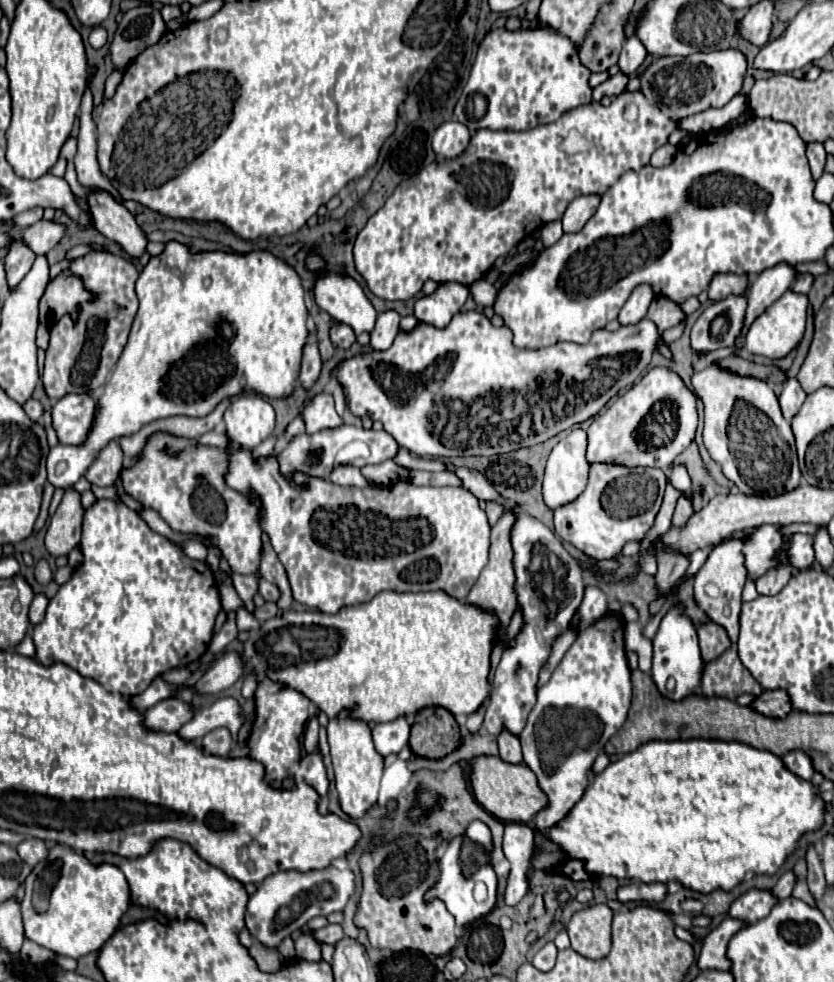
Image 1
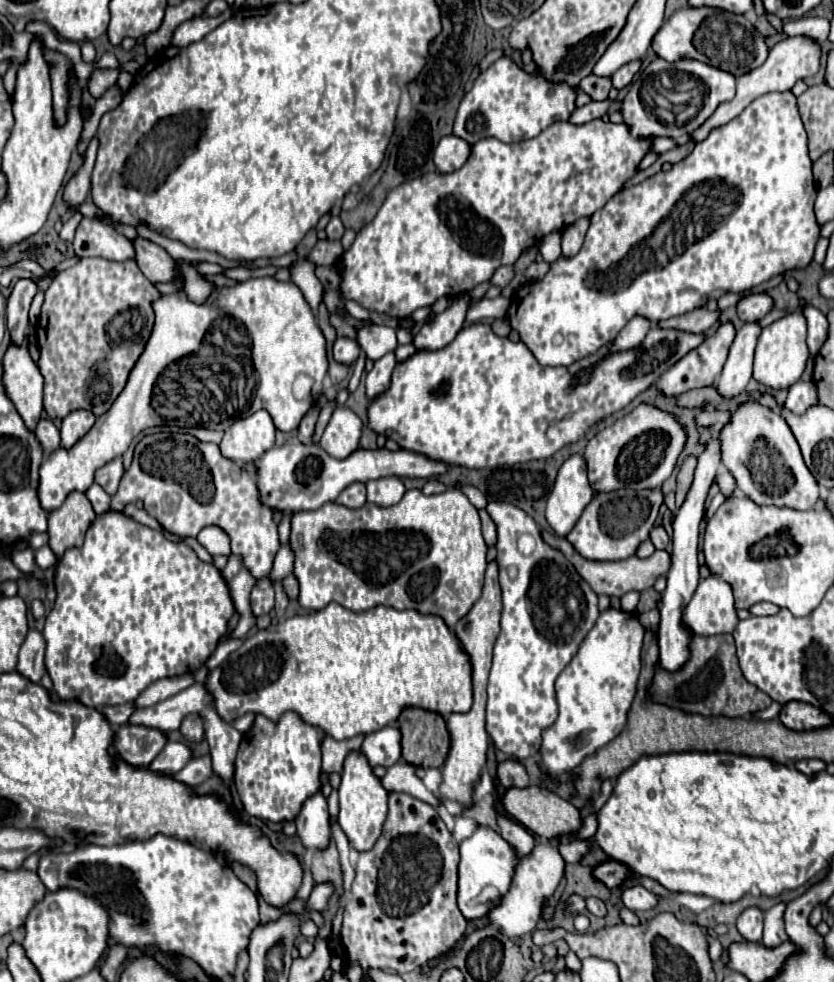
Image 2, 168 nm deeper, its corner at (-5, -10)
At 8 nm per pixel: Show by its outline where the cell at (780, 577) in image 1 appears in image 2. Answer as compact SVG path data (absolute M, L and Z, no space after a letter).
M759 602L759 604L753 604L749 608L749 612L753 616L771 616L771 614L777 614L779 612L779 606L775 604L767 604L767 602Z

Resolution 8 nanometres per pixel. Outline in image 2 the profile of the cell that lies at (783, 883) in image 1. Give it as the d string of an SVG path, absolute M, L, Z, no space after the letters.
M779 902L765 912L765 930L763 930L763 940L761 942L769 948L779 946L787 940L787 934L785 934L785 928L783 928L785 908L787 908L787 904Z

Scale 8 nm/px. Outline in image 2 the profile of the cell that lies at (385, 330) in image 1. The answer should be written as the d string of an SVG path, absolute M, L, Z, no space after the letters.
M389 352L387 356L379 358L373 366L373 370L367 374L367 398L373 400L375 396L379 396L383 390L389 388L389 380L391 380L391 372L395 368L397 360L395 360L395 352Z

